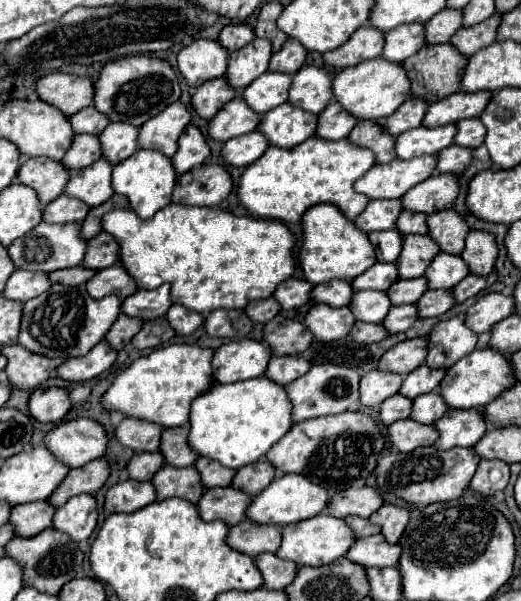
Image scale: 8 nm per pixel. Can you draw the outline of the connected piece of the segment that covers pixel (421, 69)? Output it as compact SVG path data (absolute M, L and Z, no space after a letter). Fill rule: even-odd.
M427 44L417 54L407 58L403 66L413 82L413 88L419 88L425 100L437 102L459 92L459 72L463 72L463 66L467 66L467 56L459 54L453 44Z

